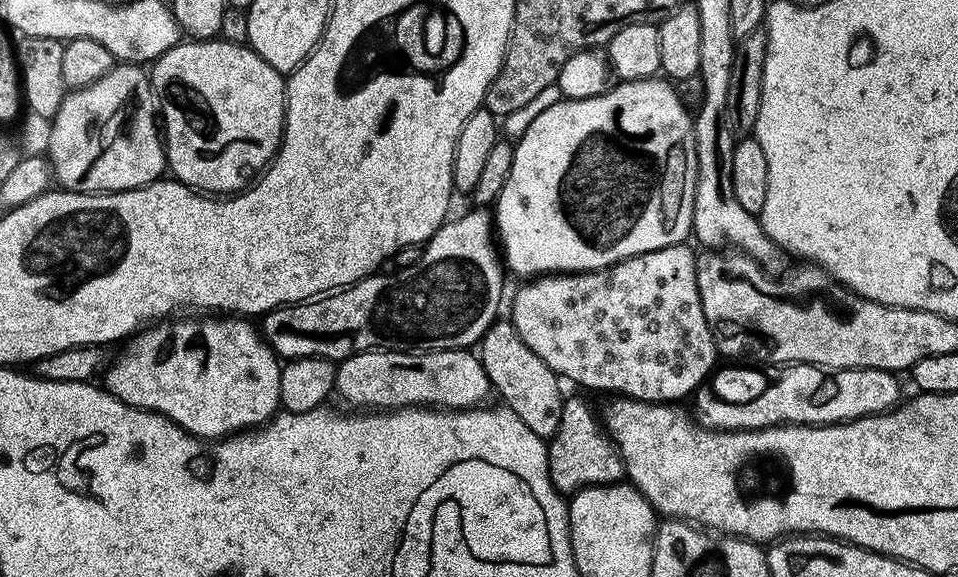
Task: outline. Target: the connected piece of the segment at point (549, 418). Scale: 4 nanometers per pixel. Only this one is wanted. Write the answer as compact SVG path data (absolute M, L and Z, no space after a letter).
M500 320L489 327L478 346L478 355L488 380L497 394L499 392L502 396L505 407L511 409L530 430L541 434L558 430L564 405L560 396L560 378L518 338L511 323Z

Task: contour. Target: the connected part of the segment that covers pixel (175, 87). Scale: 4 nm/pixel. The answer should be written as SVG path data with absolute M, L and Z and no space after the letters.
M219 38L181 42L174 45L170 50L166 50L166 54L162 54L154 61L150 68L150 79L154 95L158 101L158 112L162 117L162 143L166 164L171 175L180 180L186 187L194 188L201 194L235 194L241 191L253 177L263 172L272 157L276 155L276 150L280 147L280 137L284 134L284 90L286 80L281 73L273 70L257 52L253 52L251 47L242 44L231 44Z

